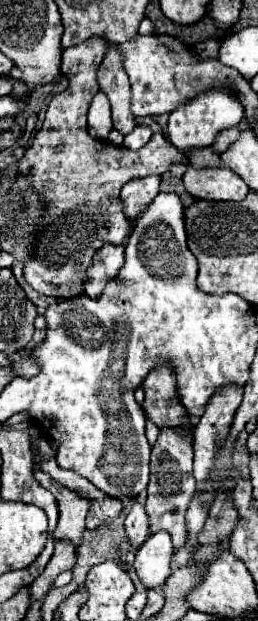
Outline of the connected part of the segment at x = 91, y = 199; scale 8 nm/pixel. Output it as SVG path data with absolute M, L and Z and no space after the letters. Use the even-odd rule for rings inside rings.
M90 38L74 48L66 48L62 54L62 72L68 76L70 84L64 92L56 94L46 110L46 118L42 128L38 130L32 146L20 160L20 174L28 178L32 188L36 190L38 198L42 198L44 214L36 218L36 232L32 252L24 262L24 278L26 282L44 296L54 298L74 298L84 294L84 280L86 272L94 262L94 256L104 244L124 244L130 234L130 220L120 210L120 190L128 178L142 178L150 174L164 174L172 164L190 164L188 158L168 142L164 134L154 134L146 146L140 150L130 150L124 146L114 146L108 140L96 140L88 134L87 112L93 97L99 92L96 70L106 54L104 40Z

